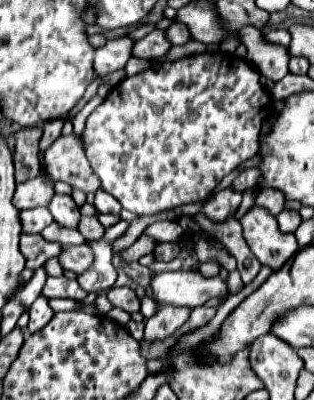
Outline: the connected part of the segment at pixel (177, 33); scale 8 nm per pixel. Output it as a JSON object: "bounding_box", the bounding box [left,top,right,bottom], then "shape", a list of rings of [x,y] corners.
{"bounding_box":[165,23,191,45],"shape":[[[171,23],[167,29],[165,29],[165,33],[167,33],[167,41],[171,41],[171,45],[183,45],[183,43],[187,43],[191,37],[189,37],[189,29],[183,25],[183,23]]]}

